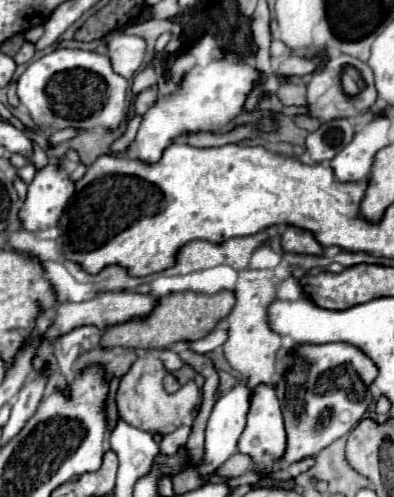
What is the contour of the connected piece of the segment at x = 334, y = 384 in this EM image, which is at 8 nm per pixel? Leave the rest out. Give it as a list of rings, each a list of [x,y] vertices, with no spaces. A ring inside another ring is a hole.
[[[332,342],[332,344],[320,344],[320,346],[298,346],[298,350],[292,350],[284,356],[284,376],[282,376],[282,414],[284,414],[284,426],[288,434],[288,448],[282,462],[298,462],[306,456],[318,454],[322,448],[332,444],[336,438],[348,434],[366,414],[368,406],[372,404],[372,394],[368,388],[376,380],[376,364],[362,352],[356,350],[356,346],[348,346],[346,342]],[[304,382],[304,408],[298,408],[298,384]]]

